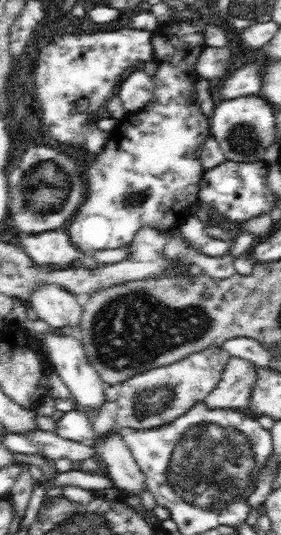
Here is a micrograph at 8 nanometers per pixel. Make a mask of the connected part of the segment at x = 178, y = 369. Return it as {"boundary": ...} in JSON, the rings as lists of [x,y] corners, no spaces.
{"boundary":[[[207,346],[177,362],[137,373],[117,386],[116,426],[120,429],[151,430],[187,414],[217,388],[230,358],[222,346]]]}

